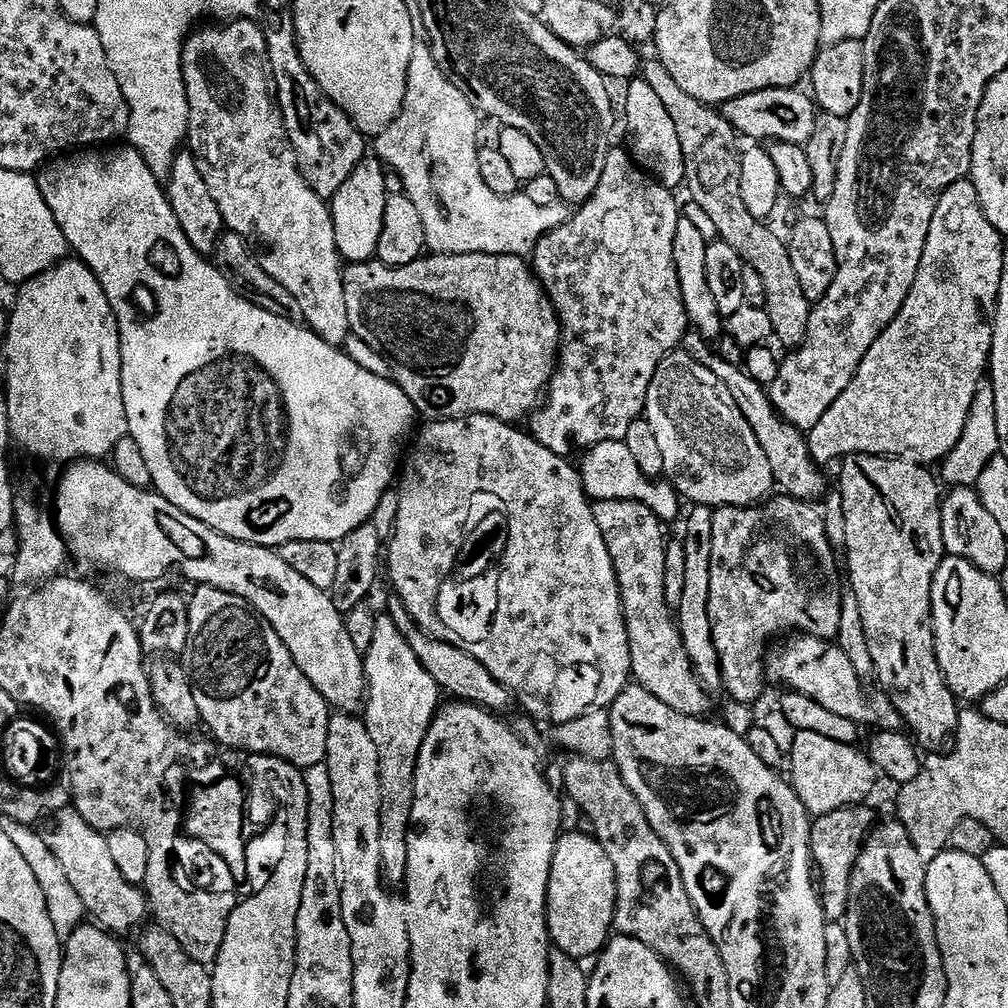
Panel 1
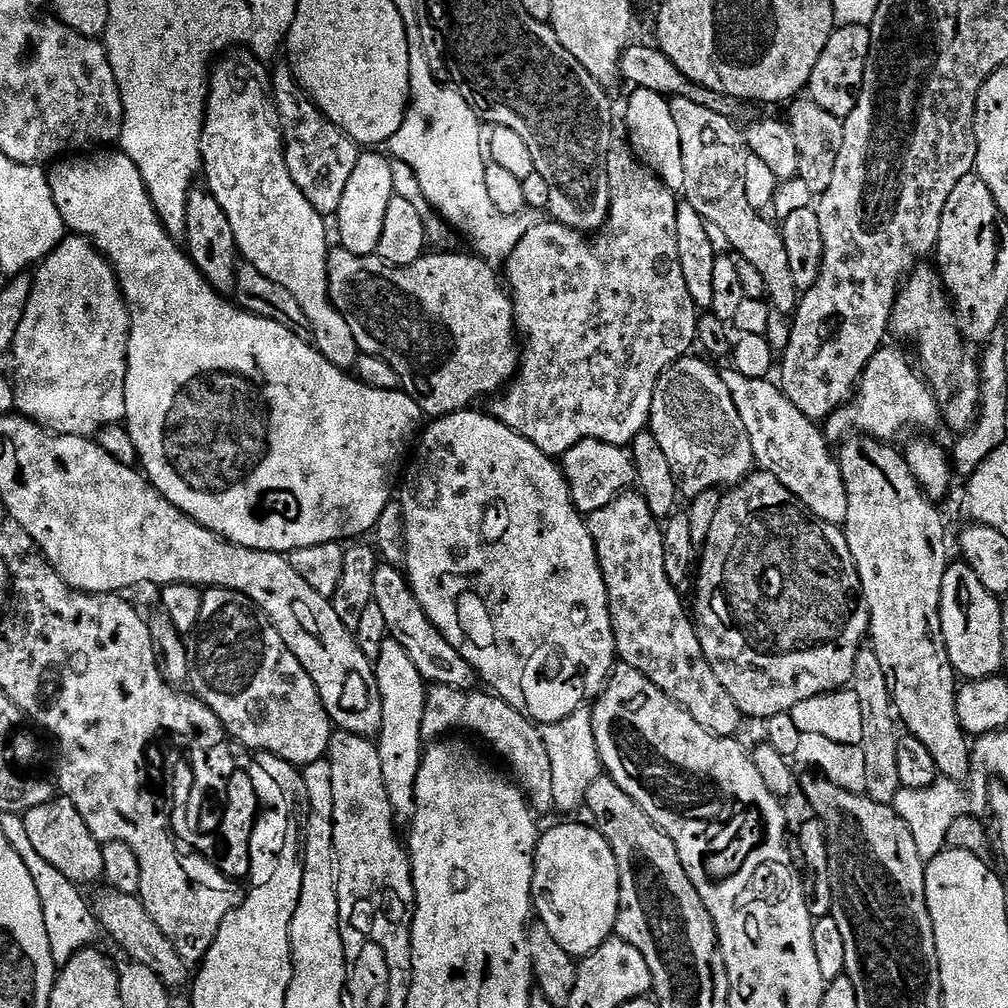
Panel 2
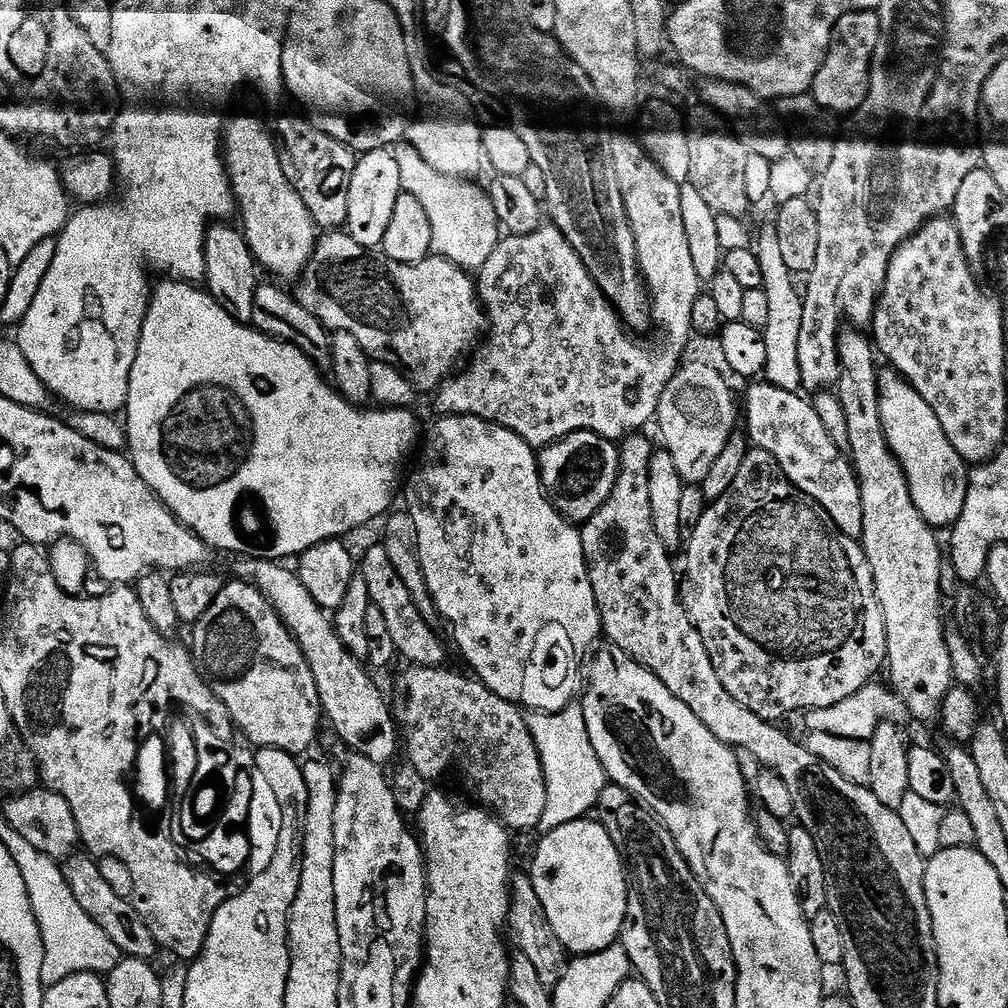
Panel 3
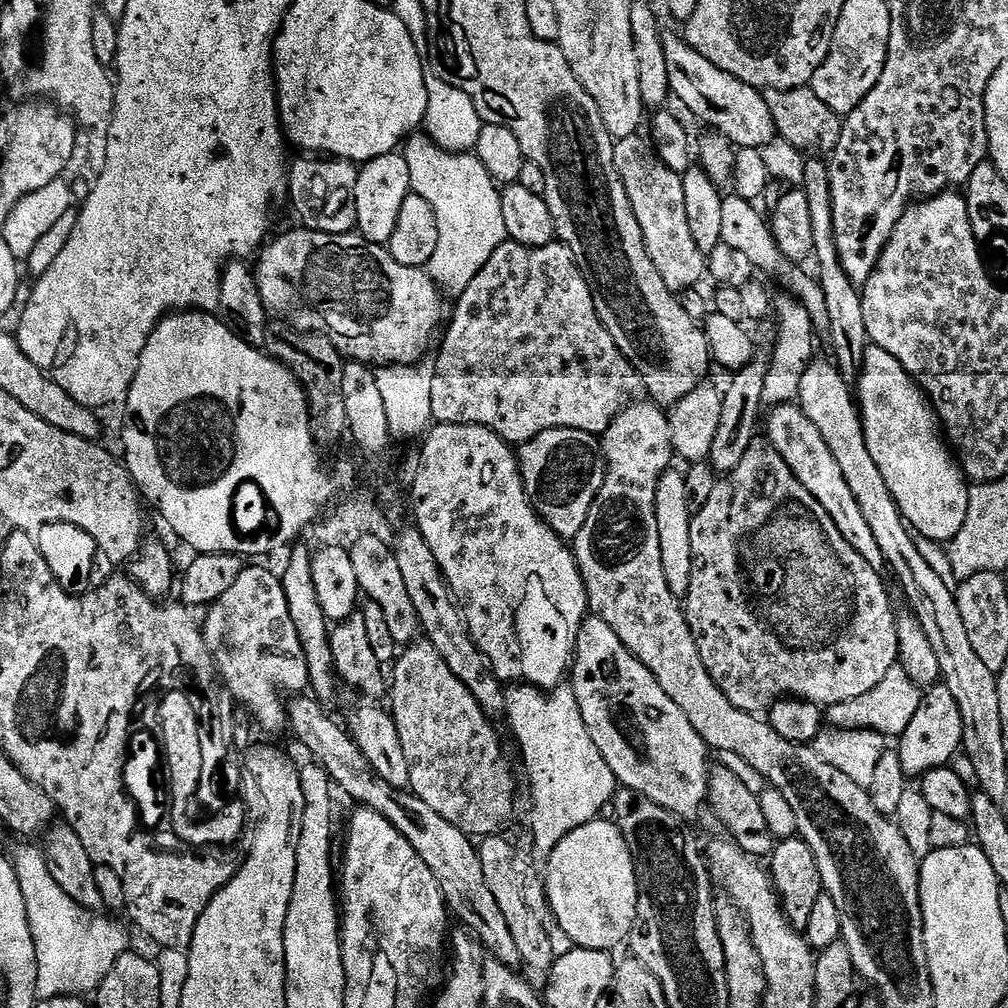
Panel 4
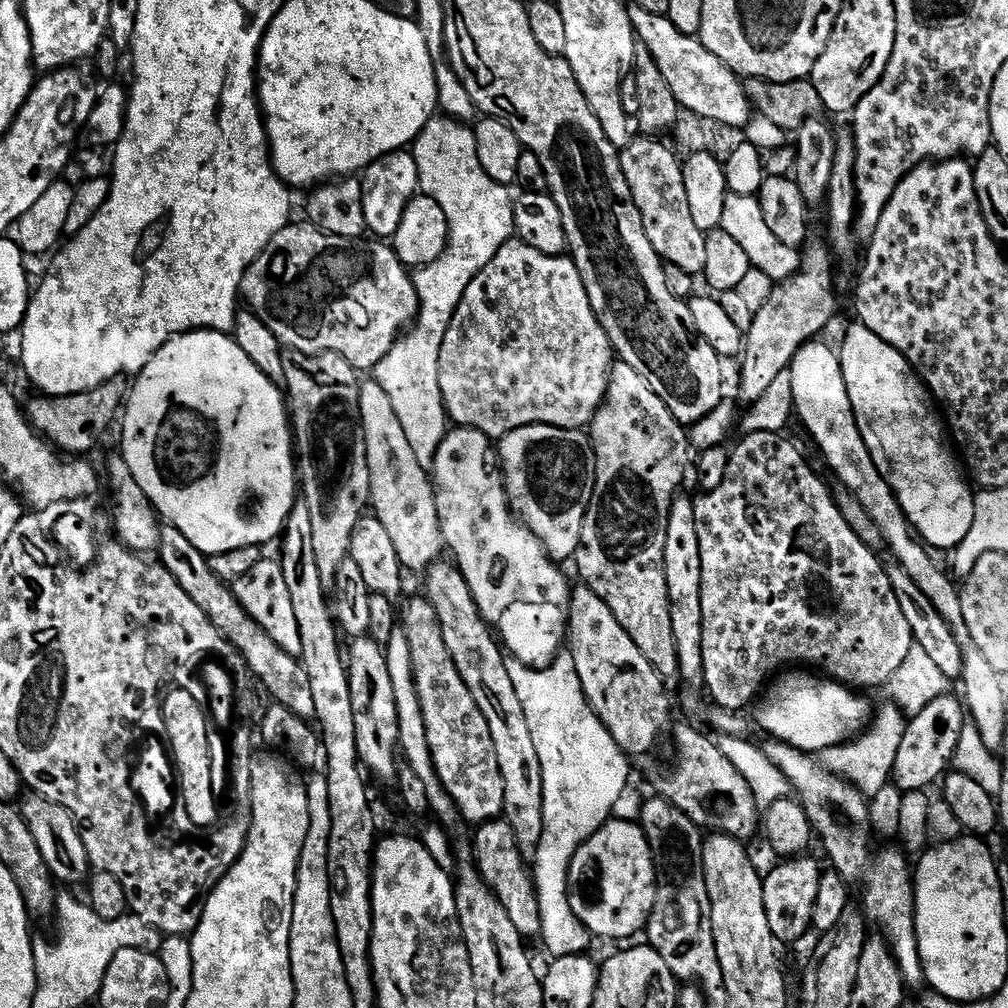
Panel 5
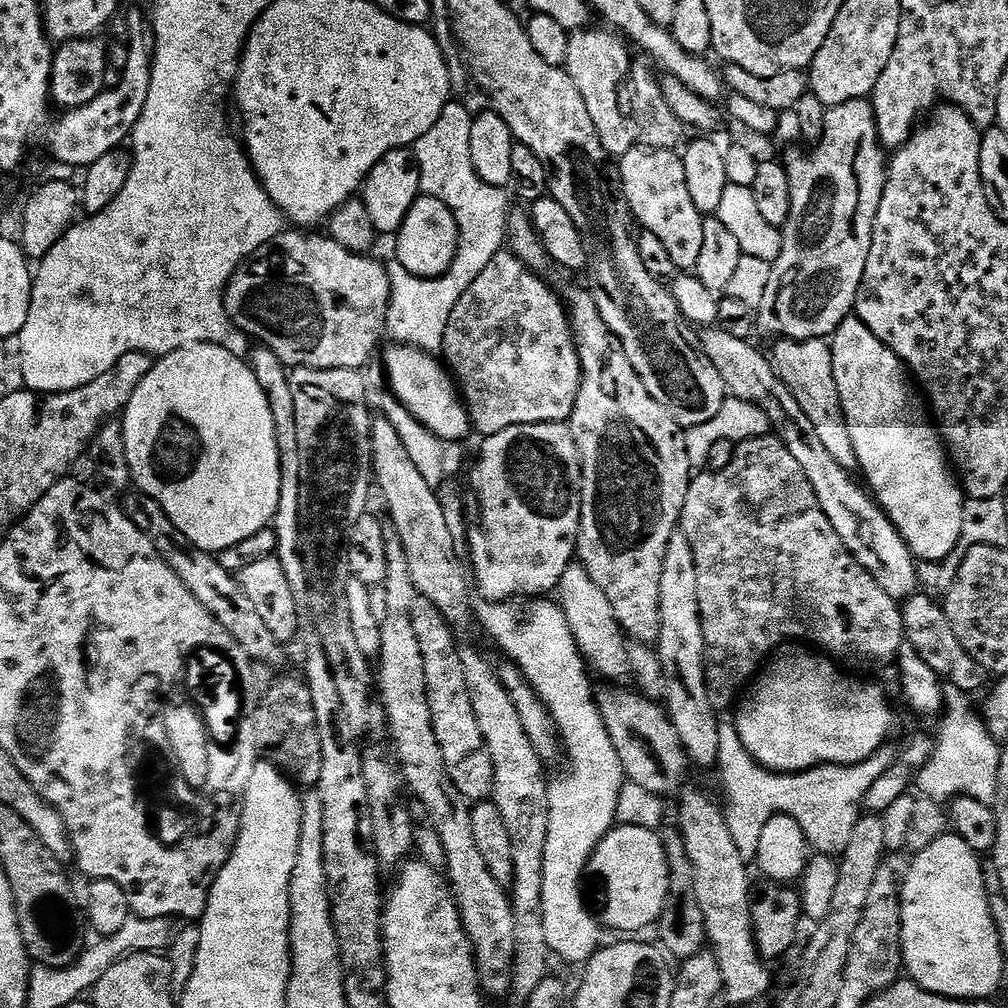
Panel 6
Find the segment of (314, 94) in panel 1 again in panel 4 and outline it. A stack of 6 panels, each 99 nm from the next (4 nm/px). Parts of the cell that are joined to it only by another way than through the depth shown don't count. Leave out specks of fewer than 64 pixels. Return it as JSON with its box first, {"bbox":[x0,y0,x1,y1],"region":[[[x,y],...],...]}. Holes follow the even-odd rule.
{"bbox":[287,158,360,235],"region":[[[304,158],[291,161],[288,168],[287,195],[292,195],[292,208],[301,225],[311,232],[349,235],[356,228],[356,187],[360,168],[351,160]]]}

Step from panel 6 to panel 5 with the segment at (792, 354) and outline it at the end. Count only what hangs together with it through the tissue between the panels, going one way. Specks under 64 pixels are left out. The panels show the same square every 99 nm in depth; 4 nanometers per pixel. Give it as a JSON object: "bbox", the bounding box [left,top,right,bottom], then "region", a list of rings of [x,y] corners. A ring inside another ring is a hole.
{"bbox":[786,342,960,614],"region":[[[809,342],[804,344],[788,366],[786,375],[790,378],[795,415],[798,420],[800,416],[805,430],[812,435],[812,440],[816,443],[817,450],[824,455],[829,470],[840,479],[840,484],[844,487],[841,489],[847,495],[854,497],[858,506],[862,506],[862,510],[866,510],[866,514],[870,516],[870,522],[874,522],[874,526],[880,531],[881,541],[886,545],[886,548],[888,544],[889,550],[892,551],[891,559],[900,564],[902,570],[910,576],[919,595],[927,600],[937,612],[941,614],[955,613],[960,606],[957,585],[953,583],[949,573],[944,568],[943,570],[936,568],[935,562],[928,557],[930,555],[929,549],[914,535],[912,525],[908,523],[904,511],[898,506],[896,496],[890,490],[886,480],[882,478],[878,466],[874,466],[874,462],[870,458],[870,450],[866,450],[866,442],[862,442],[862,434],[856,425],[854,410],[850,406],[850,394],[846,394],[846,378],[842,378],[842,366],[837,349],[833,345],[831,348],[828,344],[820,343]]]}

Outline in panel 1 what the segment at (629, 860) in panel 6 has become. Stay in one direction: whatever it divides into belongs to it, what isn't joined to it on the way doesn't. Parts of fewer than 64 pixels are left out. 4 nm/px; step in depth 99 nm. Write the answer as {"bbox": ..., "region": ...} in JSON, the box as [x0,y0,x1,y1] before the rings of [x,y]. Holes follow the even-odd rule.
{"bbox":[547,831,616,961],"region":[[[565,831],[561,835],[555,846],[547,884],[549,939],[556,948],[578,961],[603,952],[613,935],[616,919],[614,862],[610,862],[595,835],[585,832]]]}

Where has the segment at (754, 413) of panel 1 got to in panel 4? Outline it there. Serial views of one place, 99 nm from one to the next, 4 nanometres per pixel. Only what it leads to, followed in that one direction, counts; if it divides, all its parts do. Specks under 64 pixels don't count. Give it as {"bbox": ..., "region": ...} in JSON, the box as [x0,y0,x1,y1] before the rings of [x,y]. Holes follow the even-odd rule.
{"bbox":[764,403,887,575],"region":[[[795,403],[780,404],[771,409],[768,415],[764,424],[767,430],[766,438],[782,455],[783,460],[790,466],[791,472],[802,482],[806,490],[809,490],[810,494],[822,503],[823,509],[830,514],[842,538],[853,546],[854,550],[866,559],[866,562],[869,562],[870,568],[875,573],[883,575],[887,569],[885,556],[879,549],[878,542],[875,541],[874,534],[871,533],[866,518],[863,517],[862,508],[855,501],[854,494],[851,493],[850,486],[847,485],[846,478],[843,477],[842,470],[839,469],[838,462],[830,451],[830,446],[823,441],[817,426]]]}

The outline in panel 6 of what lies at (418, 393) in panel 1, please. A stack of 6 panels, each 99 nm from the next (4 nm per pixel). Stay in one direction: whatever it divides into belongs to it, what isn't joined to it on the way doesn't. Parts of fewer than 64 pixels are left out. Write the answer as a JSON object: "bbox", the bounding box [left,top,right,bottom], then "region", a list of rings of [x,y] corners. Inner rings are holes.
{"bbox":[224,230,392,370],"region":[[[285,230],[283,232],[278,233],[269,244],[264,245],[262,252],[263,255],[266,254],[268,257],[265,260],[260,260],[261,258],[253,259],[251,262],[245,262],[240,265],[238,271],[230,278],[230,282],[228,283],[228,289],[224,292],[224,305],[226,306],[226,314],[230,318],[230,322],[234,322],[234,326],[238,326],[238,330],[242,330],[246,335],[248,335],[257,345],[269,348],[270,350],[274,350],[274,354],[278,354],[278,358],[286,365],[289,369],[293,368],[355,368],[357,370],[363,369],[363,364],[367,362],[368,359],[372,356],[372,351],[376,348],[376,343],[379,342],[380,336],[382,340],[382,333],[386,328],[386,314],[388,313],[388,303],[390,302],[390,294],[392,293],[392,287],[390,286],[390,278],[388,277],[387,267],[383,263],[379,264],[376,260],[371,260],[373,257],[368,254],[361,254],[359,252],[351,252],[350,250],[346,250],[342,246],[338,246],[338,242],[334,242],[330,238],[325,238],[323,235],[320,236],[312,236],[316,234],[305,234],[300,230],[292,230],[296,232],[291,232],[291,230]]]}

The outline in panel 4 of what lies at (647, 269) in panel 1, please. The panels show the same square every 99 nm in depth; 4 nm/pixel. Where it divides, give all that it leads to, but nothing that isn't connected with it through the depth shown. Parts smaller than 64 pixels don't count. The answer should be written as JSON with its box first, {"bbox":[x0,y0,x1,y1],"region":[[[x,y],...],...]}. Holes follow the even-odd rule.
{"bbox":[430,134,706,446],"region":[[[637,134],[622,138],[612,145],[614,166],[622,178],[622,186],[630,198],[634,218],[642,226],[644,245],[662,274],[662,282],[679,294],[686,288],[695,288],[706,276],[706,256],[698,250],[698,242],[690,235],[690,221],[686,218],[686,190],[681,173],[670,170],[656,153],[651,139]],[[506,242],[502,246],[498,246],[498,250],[494,250],[494,254],[490,254],[490,262],[486,262],[486,266],[482,266],[482,270],[478,270],[478,274],[474,274],[474,282],[470,282],[470,286],[466,286],[464,291],[455,297],[456,309],[451,309],[450,319],[447,321],[446,327],[443,329],[444,341],[440,344],[440,353],[436,356],[436,365],[431,365],[430,371],[432,374],[432,381],[430,382],[430,410],[432,411],[432,419],[436,424],[477,424],[483,428],[488,428],[492,432],[497,432],[499,436],[506,443],[519,446],[530,442],[538,434],[542,434],[546,430],[554,430],[555,428],[573,428],[574,430],[582,430],[583,432],[590,432],[593,434],[602,434],[610,426],[610,422],[614,422],[614,418],[619,416],[629,404],[637,399],[636,391],[641,391],[642,385],[640,382],[640,375],[634,370],[634,366],[622,354],[622,350],[618,350],[618,346],[614,342],[614,338],[610,338],[610,334],[602,326],[602,322],[598,318],[598,314],[594,310],[594,302],[592,296],[586,290],[584,283],[584,275],[580,272],[580,267],[572,261],[570,250],[565,244],[553,242],[542,246],[541,248],[527,248],[515,242]]]}

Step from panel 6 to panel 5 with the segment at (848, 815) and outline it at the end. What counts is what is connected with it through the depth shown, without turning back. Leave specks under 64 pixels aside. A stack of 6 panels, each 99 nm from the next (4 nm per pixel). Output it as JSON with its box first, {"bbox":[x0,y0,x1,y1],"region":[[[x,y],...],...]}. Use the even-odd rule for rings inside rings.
{"bbox":[818,704,902,798],"region":[[[885,704],[885,708],[875,713],[874,719],[856,739],[849,740],[847,744],[830,746],[818,754],[818,759],[826,771],[840,776],[845,783],[852,784],[865,798],[878,794],[878,790],[882,790],[885,784],[889,783],[894,758],[898,758],[902,713],[895,704]]]}

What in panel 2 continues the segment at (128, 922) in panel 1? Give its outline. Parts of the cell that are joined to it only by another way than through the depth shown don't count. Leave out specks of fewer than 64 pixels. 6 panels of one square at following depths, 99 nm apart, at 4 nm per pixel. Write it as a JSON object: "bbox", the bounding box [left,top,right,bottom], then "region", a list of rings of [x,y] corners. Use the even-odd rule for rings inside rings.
{"bbox":[23,798,105,886],"region":[[[57,798],[42,806],[34,806],[34,810],[23,813],[23,817],[26,834],[34,845],[34,850],[38,850],[38,854],[42,854],[42,858],[46,858],[46,862],[50,862],[50,866],[54,866],[54,870],[62,870],[62,874],[66,874],[66,878],[70,878],[72,883],[77,886],[85,886],[84,884],[92,884],[95,880],[103,881],[105,879],[102,845],[94,838],[94,834],[90,834],[90,826],[86,826],[86,822],[82,822],[82,814],[78,814],[78,806],[74,806],[74,802]]]}

